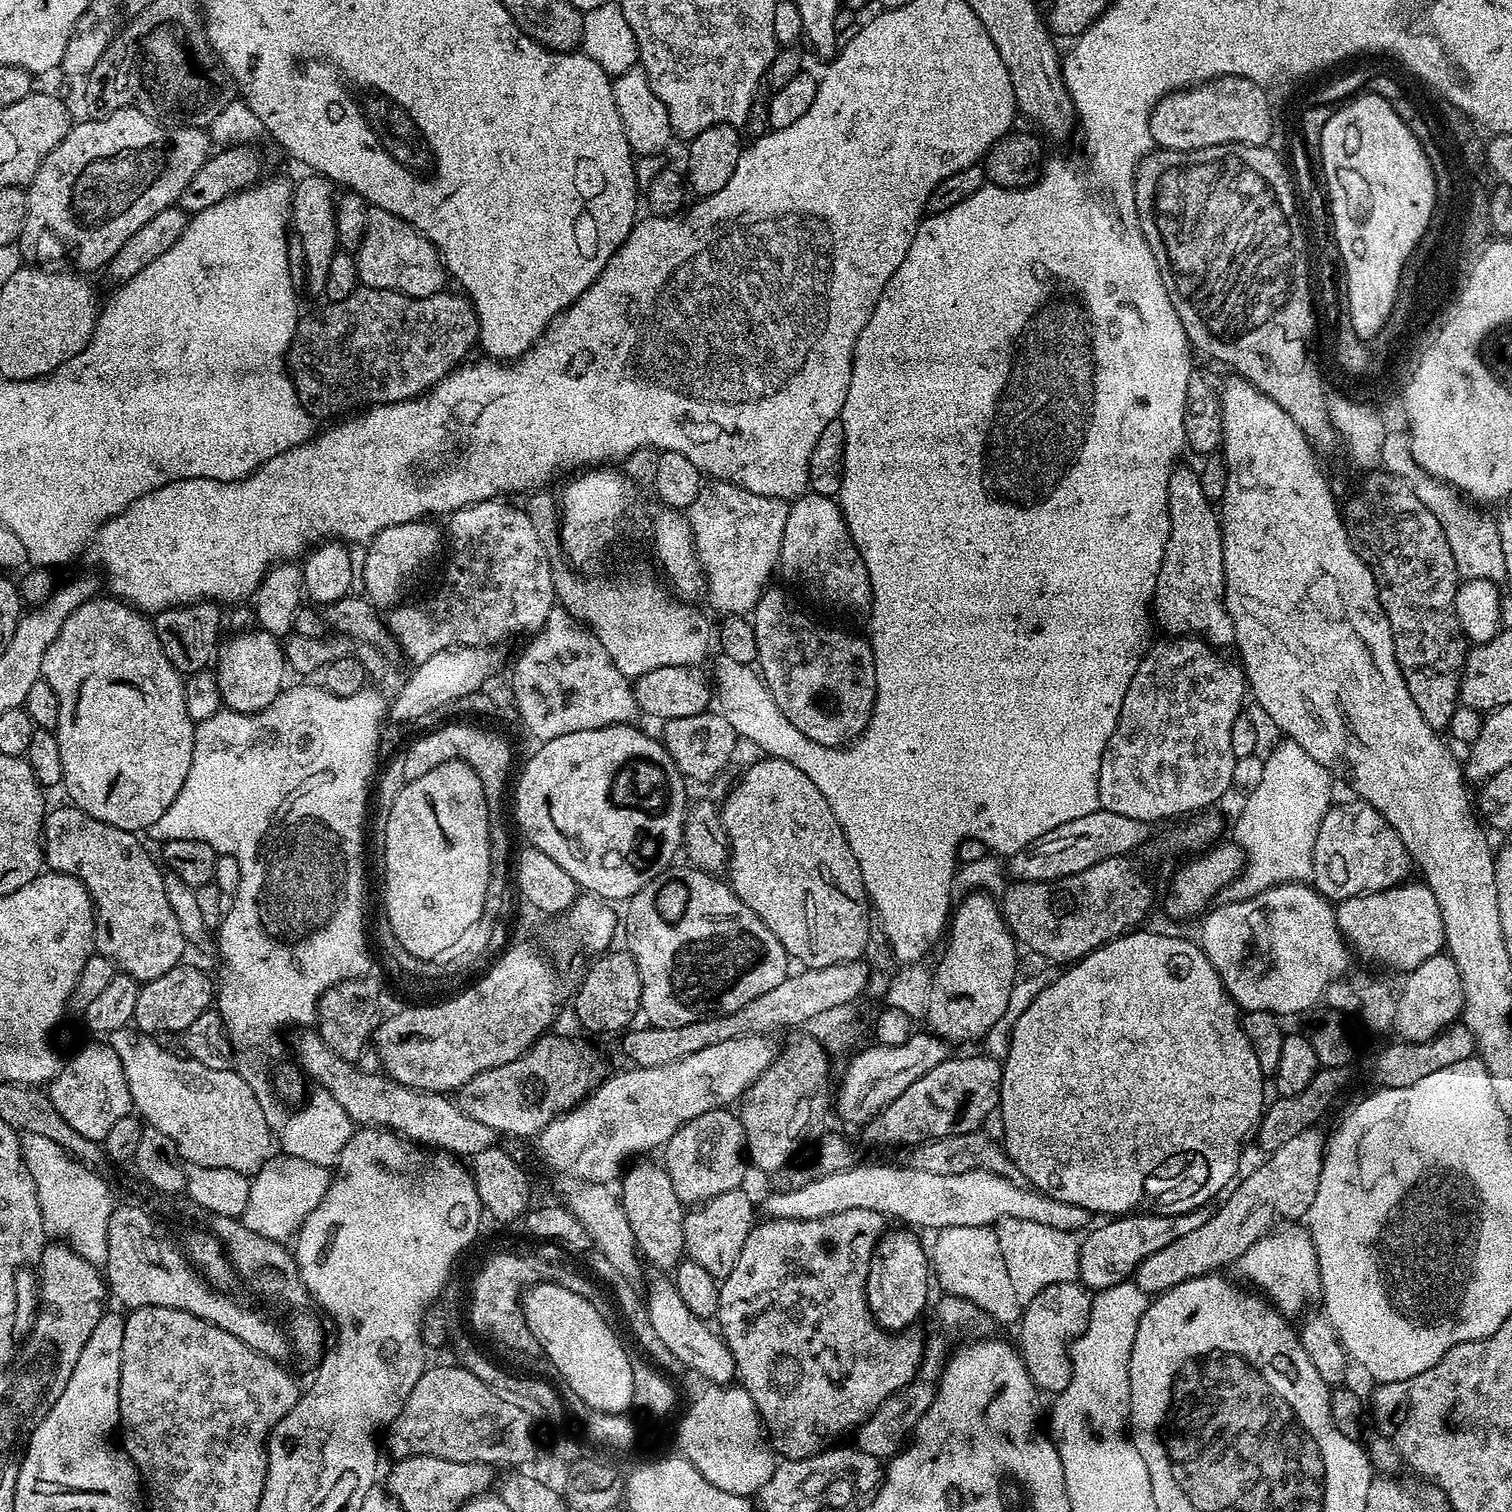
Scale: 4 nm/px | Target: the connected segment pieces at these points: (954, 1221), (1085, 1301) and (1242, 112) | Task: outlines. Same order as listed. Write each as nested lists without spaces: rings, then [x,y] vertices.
[[[853,1163],[852,1167],[837,1172],[826,1172],[813,1175],[813,1180],[792,1188],[789,1192],[776,1192],[764,1200],[765,1217],[781,1220],[813,1220],[822,1216],[841,1212],[842,1210],[874,1210],[880,1212],[886,1218],[897,1216],[905,1220],[905,1225],[920,1228],[943,1228],[954,1226],[988,1226],[995,1225],[997,1220],[1006,1218],[1026,1218],[1030,1222],[1042,1222],[1051,1228],[1057,1227],[1056,1211],[1058,1205],[1052,1196],[1045,1196],[1043,1192],[1023,1183],[1015,1184],[1015,1179],[1007,1176],[999,1176],[996,1172],[988,1172],[984,1168],[966,1170],[962,1174],[930,1174],[926,1170],[909,1168],[896,1164],[860,1164]]]
[[[1064,1281],[1046,1286],[1033,1293],[1030,1299],[1018,1322],[1018,1346],[1027,1372],[1037,1389],[1056,1396],[1070,1384],[1072,1359],[1068,1347],[1070,1341],[1079,1337],[1089,1324],[1092,1296],[1079,1281]]]
[[[1220,76],[1204,84],[1194,84],[1191,88],[1181,88],[1163,96],[1152,108],[1150,114],[1150,134],[1157,149],[1169,148],[1179,152],[1197,152],[1219,144],[1243,144],[1245,140],[1264,144],[1265,137],[1273,137],[1274,131],[1268,127],[1268,115],[1265,105],[1270,100],[1269,94],[1259,84],[1250,82],[1241,76]]]

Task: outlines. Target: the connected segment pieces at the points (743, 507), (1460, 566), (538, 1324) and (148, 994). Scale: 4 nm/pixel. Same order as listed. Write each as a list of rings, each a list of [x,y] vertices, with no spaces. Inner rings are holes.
[[[712,480],[705,483],[700,489],[698,498],[694,498],[694,502],[686,509],[686,519],[690,530],[692,531],[692,541],[696,547],[696,556],[700,560],[700,568],[704,572],[706,581],[706,597],[714,607],[720,611],[720,614],[729,616],[743,616],[751,613],[756,607],[756,603],[760,600],[760,596],[764,593],[765,588],[769,587],[772,571],[777,571],[780,562],[780,547],[782,546],[782,534],[786,530],[786,518],[788,517],[788,504],[778,498],[766,498],[766,494],[750,494],[750,490],[742,490],[733,484],[725,484],[722,480]]]
[[[1389,429],[1383,438],[1382,454],[1380,455],[1381,467],[1406,481],[1418,500],[1436,518],[1442,526],[1446,542],[1450,545],[1450,552],[1454,557],[1457,575],[1466,580],[1486,579],[1494,583],[1505,581],[1506,562],[1502,551],[1501,536],[1493,521],[1481,522],[1474,518],[1469,503],[1465,497],[1452,485],[1437,480],[1417,466],[1412,454],[1411,436],[1405,429]]]
[[[556,1283],[534,1284],[523,1293],[526,1326],[534,1334],[543,1358],[556,1367],[571,1395],[601,1414],[624,1414],[634,1404],[632,1356],[616,1332],[583,1296]]]
[[[181,962],[176,967],[166,970],[162,978],[147,981],[138,994],[138,1006],[134,1006],[134,1024],[141,1033],[158,1032],[184,1033],[202,1013],[209,1011],[214,1004],[214,984],[200,968],[189,962]]]

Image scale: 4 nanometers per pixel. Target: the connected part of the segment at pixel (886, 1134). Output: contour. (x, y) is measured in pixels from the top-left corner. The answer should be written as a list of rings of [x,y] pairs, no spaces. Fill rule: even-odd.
[[[953,1055],[907,1087],[882,1109],[874,1123],[864,1124],[864,1136],[868,1140],[877,1136],[884,1144],[911,1146],[921,1144],[924,1140],[975,1132],[991,1112],[993,1115],[997,1111],[1003,1073],[1001,1061],[990,1055]]]

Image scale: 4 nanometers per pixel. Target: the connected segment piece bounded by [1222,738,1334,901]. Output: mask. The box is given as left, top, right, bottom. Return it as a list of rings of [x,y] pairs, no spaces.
[[[1287,738],[1281,739],[1281,744],[1264,756],[1262,766],[1262,782],[1252,792],[1243,797],[1244,805],[1236,816],[1236,825],[1232,828],[1231,839],[1244,852],[1244,869],[1222,892],[1223,899],[1245,900],[1254,898],[1266,890],[1276,888],[1279,884],[1303,884],[1312,879],[1312,855],[1314,842],[1318,838],[1318,826],[1322,826],[1322,818],[1326,818],[1328,809],[1333,807],[1332,773],[1322,766],[1322,762],[1310,758],[1298,742]]]

